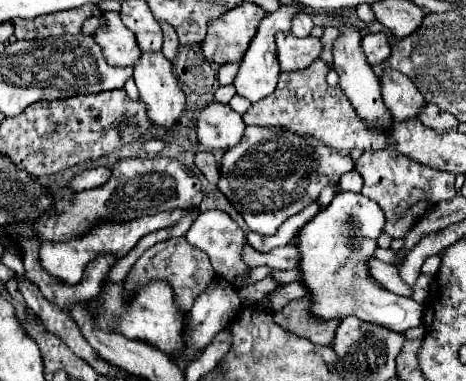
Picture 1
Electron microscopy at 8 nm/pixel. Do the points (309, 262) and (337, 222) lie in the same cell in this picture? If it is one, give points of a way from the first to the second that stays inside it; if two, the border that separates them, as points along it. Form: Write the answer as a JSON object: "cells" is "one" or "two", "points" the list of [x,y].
{"cells":"one","points":[[325,242]]}

